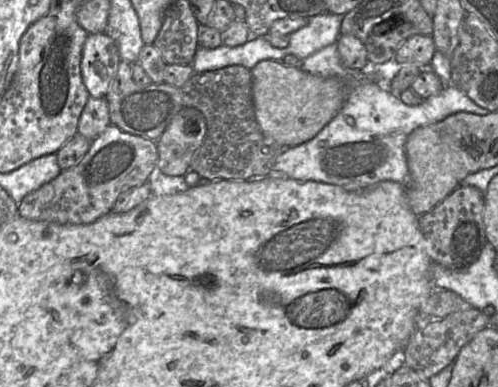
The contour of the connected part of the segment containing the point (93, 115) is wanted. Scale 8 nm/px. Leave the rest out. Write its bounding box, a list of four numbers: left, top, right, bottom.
[77,96,109,140]

